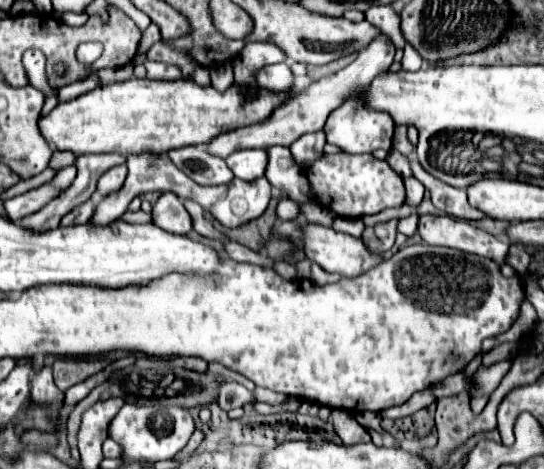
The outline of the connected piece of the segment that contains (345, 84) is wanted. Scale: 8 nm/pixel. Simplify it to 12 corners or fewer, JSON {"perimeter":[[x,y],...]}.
{"perimeter":[[384,33],[358,59],[296,91],[266,121],[204,145],[226,159],[240,149],[290,147],[370,79],[396,47]]}

